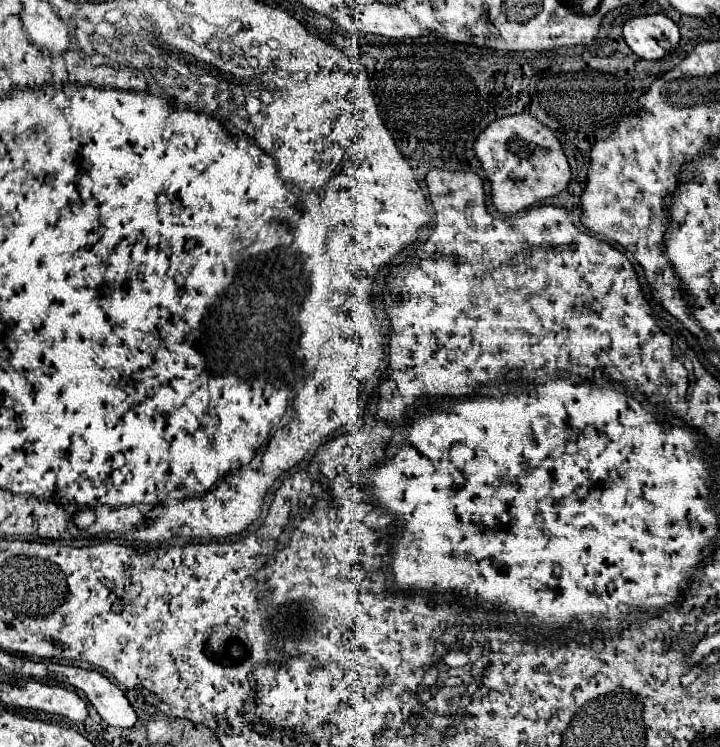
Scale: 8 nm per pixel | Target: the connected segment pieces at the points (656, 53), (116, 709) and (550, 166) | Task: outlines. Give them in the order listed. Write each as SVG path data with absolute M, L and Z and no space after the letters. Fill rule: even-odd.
M641 15L623 23L623 37L637 57L655 61L677 47L679 27L665 15Z
M65 667L65 675L69 677L69 685L87 695L87 699L107 725L131 729L137 723L137 715L123 691L99 671L83 667Z
M513 115L513 117L497 119L477 137L473 151L475 151L475 157L481 161L481 167L491 183L491 203L499 213L517 213L541 199L553 197L561 193L571 179L571 169L559 139L551 129L547 129L543 123L539 123L529 115Z

